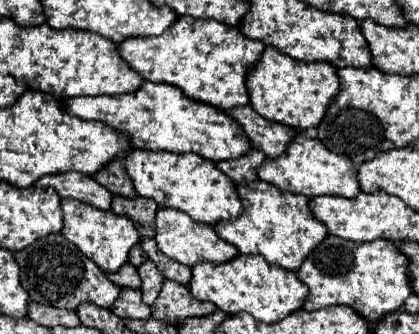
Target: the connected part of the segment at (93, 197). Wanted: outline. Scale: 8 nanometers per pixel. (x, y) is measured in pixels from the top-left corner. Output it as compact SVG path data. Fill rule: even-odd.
M59 173L59 175L47 175L41 181L35 183L37 187L53 187L61 197L71 197L83 203L89 203L97 209L111 209L113 195L103 189L99 183L95 183L93 177L79 175L79 173Z

